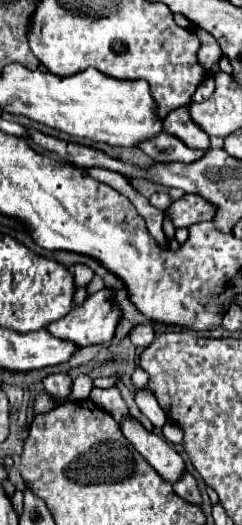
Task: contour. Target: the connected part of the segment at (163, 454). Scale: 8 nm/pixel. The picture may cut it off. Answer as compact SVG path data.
M125 415L121 419L121 431L123 435L133 443L133 447L147 457L147 461L151 463L151 467L167 481L177 481L181 477L181 473L185 471L183 459L179 453L175 453L169 443L155 435L153 431L147 431L133 415Z

